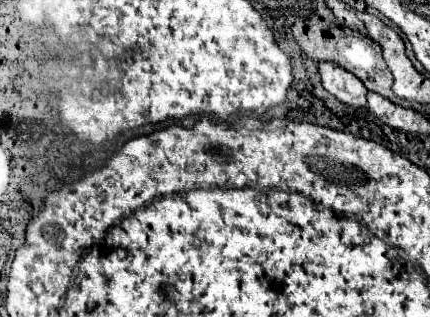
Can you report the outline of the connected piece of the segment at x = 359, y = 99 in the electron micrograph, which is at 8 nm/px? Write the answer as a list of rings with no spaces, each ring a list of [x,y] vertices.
[[[319,62],[319,76],[323,82],[323,88],[333,94],[337,100],[349,104],[349,106],[365,106],[365,94],[367,88],[363,86],[363,82],[353,76],[351,72],[347,72],[345,68],[341,68],[335,62]]]

